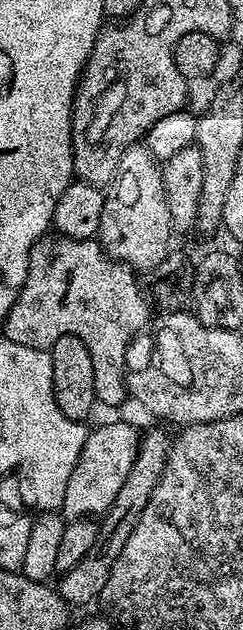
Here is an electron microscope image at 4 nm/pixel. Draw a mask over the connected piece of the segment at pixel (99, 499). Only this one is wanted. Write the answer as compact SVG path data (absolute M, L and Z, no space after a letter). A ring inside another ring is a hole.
M109 421L98 429L88 430L83 451L75 463L75 471L71 471L71 479L67 479L67 491L63 491L63 503L59 510L66 522L80 521L82 519L100 518L115 503L115 495L119 495L123 482L131 472L131 463L135 463L137 448L141 446L142 434L129 421Z

